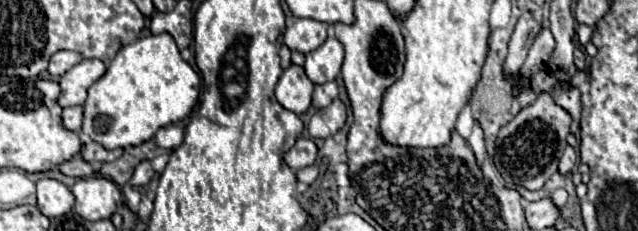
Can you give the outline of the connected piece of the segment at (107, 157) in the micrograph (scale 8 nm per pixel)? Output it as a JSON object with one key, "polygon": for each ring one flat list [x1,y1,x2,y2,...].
{"polygon":[[80,134,79,137,83,145,84,145,84,138,86,138,85,139,85,150,82,156,84,156,84,160,88,160,88,162,114,161,120,158,120,156,122,156,122,152,124,152,122,148,117,148,114,150,107,150,102,145,98,144,97,142,94,142,90,140,90,138,85,137,84,134]]}

